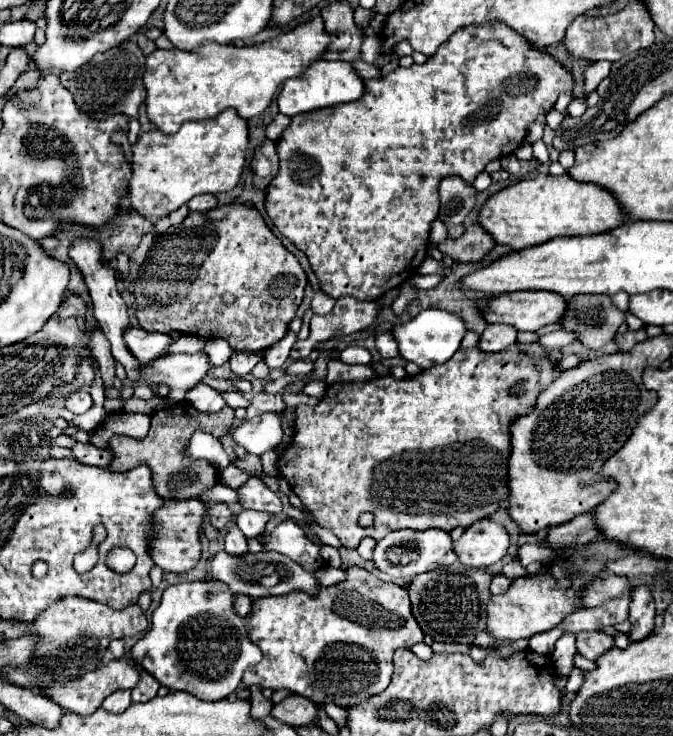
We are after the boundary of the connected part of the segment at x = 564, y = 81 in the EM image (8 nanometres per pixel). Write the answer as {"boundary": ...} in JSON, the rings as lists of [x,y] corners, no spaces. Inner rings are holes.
{"boundary":[[[482,24],[482,26],[466,26],[456,31],[456,34],[446,40],[438,52],[428,58],[422,66],[412,64],[410,68],[396,68],[394,72],[364,80],[364,96],[352,104],[336,104],[336,108],[320,108],[320,112],[306,112],[304,116],[294,116],[290,126],[282,132],[276,152],[280,158],[280,172],[270,182],[266,192],[266,212],[272,220],[272,224],[280,230],[282,236],[286,236],[298,250],[302,250],[312,266],[312,272],[316,274],[320,282],[320,290],[332,298],[352,296],[356,300],[378,300],[388,290],[400,288],[406,284],[416,268],[424,262],[426,250],[428,250],[428,238],[430,238],[430,224],[438,216],[440,196],[438,196],[438,184],[442,178],[450,174],[458,174],[468,184],[474,182],[476,174],[486,168],[488,162],[496,158],[504,158],[512,154],[526,138],[528,126],[534,122],[534,118],[540,112],[552,110],[558,94],[572,90],[572,76],[566,72],[566,68],[556,62],[550,54],[538,52],[532,48],[520,34],[516,34],[512,28],[506,28],[504,24]]]}

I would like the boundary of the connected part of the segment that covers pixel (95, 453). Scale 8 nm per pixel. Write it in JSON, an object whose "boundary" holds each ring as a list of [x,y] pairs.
{"boundary":[[[74,444],[72,446],[72,456],[74,460],[88,464],[88,466],[98,466],[98,468],[108,468],[112,462],[112,452],[100,450],[92,444]]]}

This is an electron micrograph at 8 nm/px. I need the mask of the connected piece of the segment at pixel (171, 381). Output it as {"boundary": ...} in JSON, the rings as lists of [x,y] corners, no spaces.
{"boundary":[[[204,352],[196,354],[168,354],[160,356],[152,364],[144,364],[144,380],[152,386],[166,384],[170,388],[170,400],[182,402],[184,394],[194,388],[208,374],[210,362]]]}

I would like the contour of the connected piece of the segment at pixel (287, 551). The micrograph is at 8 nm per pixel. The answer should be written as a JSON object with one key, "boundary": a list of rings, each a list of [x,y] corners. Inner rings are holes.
{"boundary":[[[292,520],[278,524],[274,532],[264,530],[260,534],[260,542],[262,542],[264,550],[280,552],[302,566],[308,566],[308,564],[314,564],[320,560],[320,548]]]}

